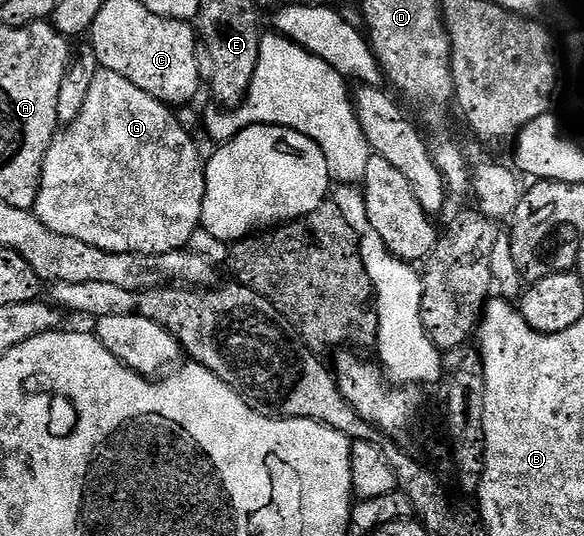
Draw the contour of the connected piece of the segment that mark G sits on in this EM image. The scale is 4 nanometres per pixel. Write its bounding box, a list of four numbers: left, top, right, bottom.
[35,69,205,255]

